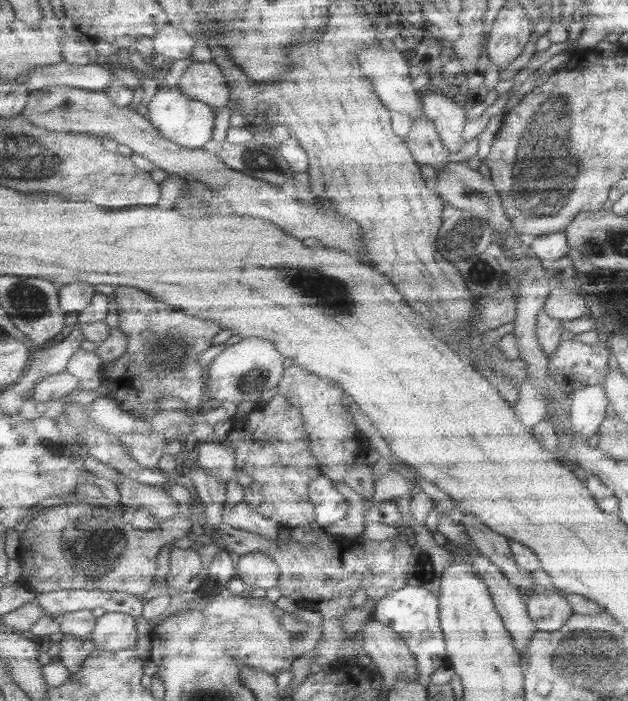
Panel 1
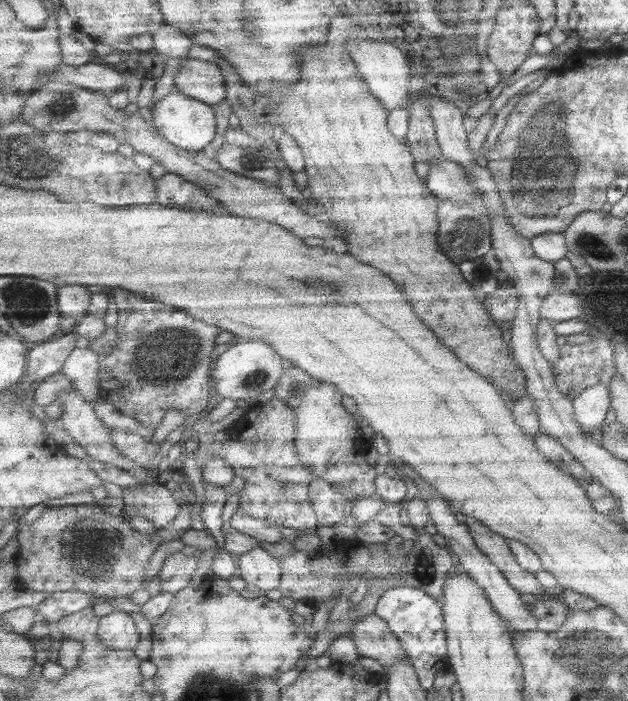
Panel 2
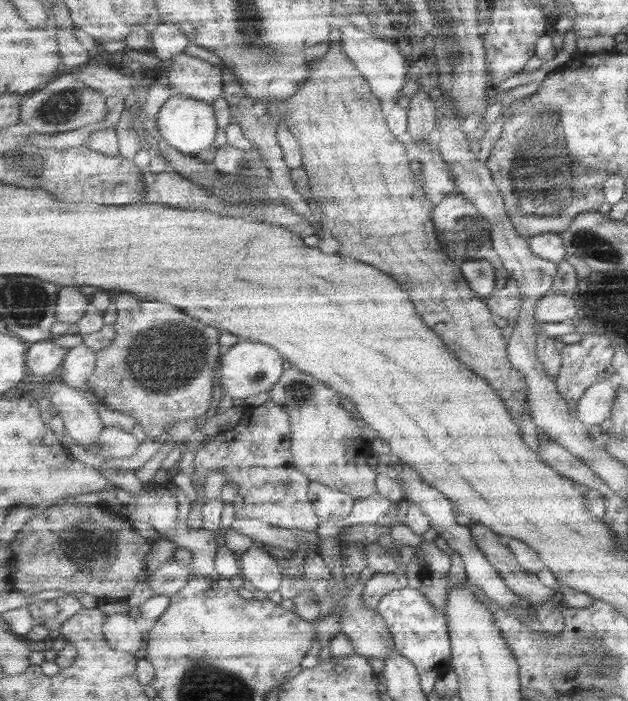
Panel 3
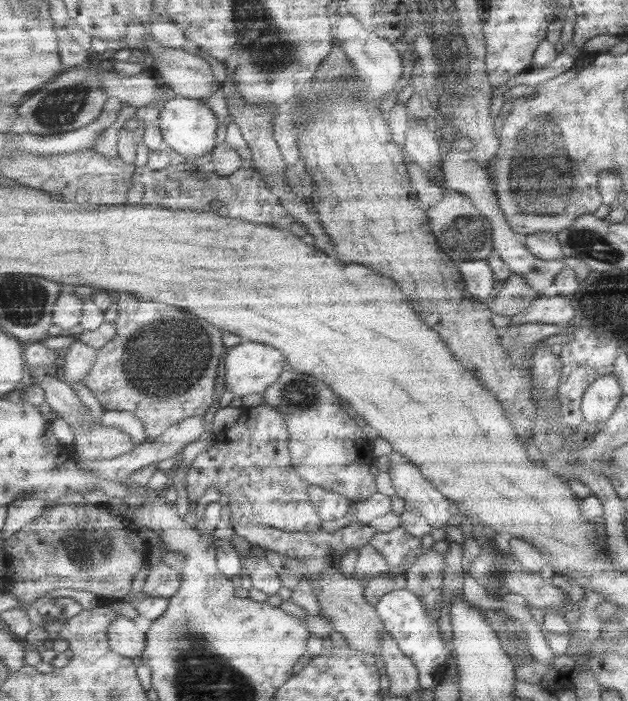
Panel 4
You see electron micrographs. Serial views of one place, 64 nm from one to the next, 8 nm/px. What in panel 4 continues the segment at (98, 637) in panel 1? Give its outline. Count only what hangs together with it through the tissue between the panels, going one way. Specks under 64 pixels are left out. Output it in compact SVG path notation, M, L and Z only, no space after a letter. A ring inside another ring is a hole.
M121 614L109 626L109 644L119 656L139 662L147 648L147 634L139 632L137 624L133 622L133 616Z

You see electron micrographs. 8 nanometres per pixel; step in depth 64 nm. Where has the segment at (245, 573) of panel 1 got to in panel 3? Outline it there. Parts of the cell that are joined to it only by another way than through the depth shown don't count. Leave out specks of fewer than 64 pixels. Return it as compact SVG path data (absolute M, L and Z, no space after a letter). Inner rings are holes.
M257 546L241 556L241 576L249 580L257 590L267 594L277 592L281 590L285 578L285 564Z

